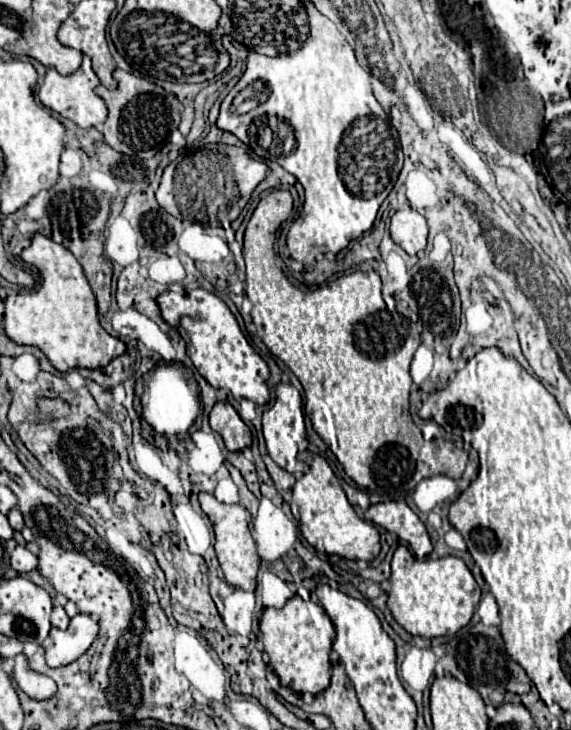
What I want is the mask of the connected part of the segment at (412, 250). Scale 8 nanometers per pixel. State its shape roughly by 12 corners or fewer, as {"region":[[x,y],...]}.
{"region":[[412,208],[392,216],[390,234],[410,256],[426,248],[426,218]]}

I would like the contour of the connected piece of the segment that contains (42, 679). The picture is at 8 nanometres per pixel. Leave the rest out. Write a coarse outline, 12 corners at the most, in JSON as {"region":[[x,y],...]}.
{"region":[[16,656],[14,680],[32,698],[56,692],[52,678],[28,670]]}

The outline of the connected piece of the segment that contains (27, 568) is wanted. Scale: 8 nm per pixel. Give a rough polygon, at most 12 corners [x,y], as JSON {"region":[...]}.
{"region":[[24,546],[10,554],[10,566],[18,574],[38,568],[38,558]]}

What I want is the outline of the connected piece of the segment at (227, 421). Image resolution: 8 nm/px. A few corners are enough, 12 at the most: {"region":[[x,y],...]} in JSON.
{"region":[[216,402],[210,426],[230,452],[252,444],[252,432],[228,402]]}

